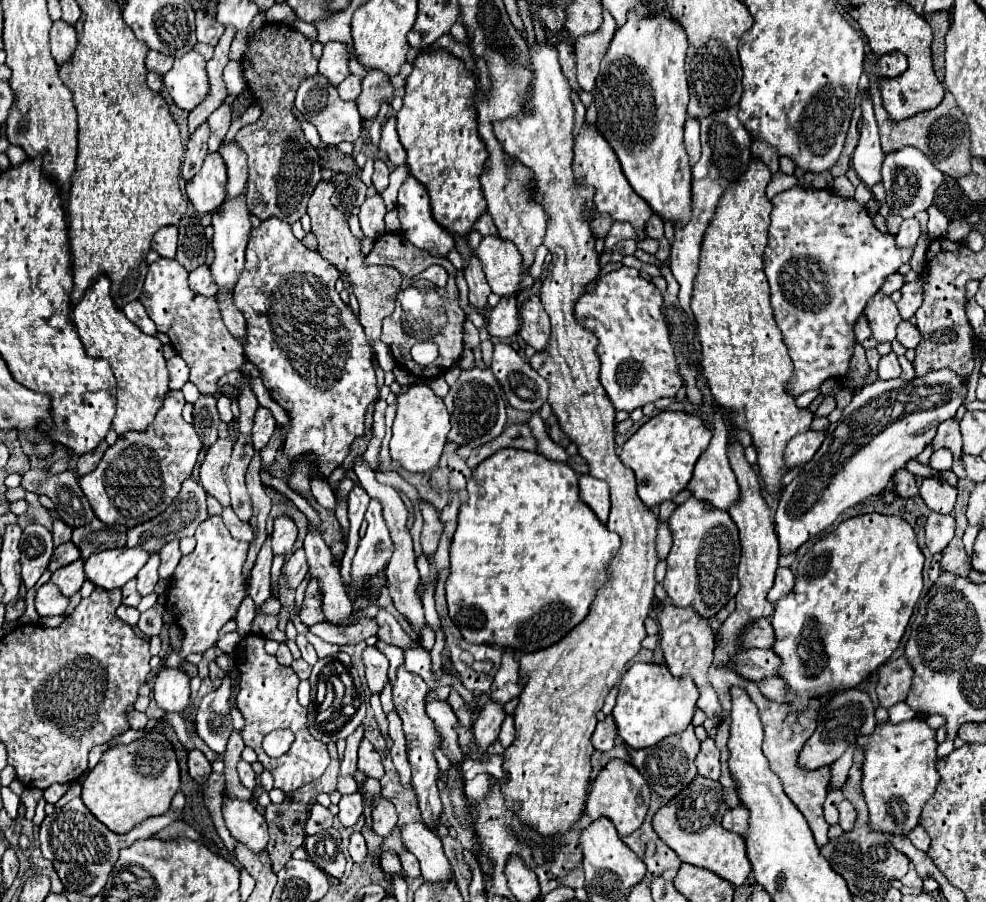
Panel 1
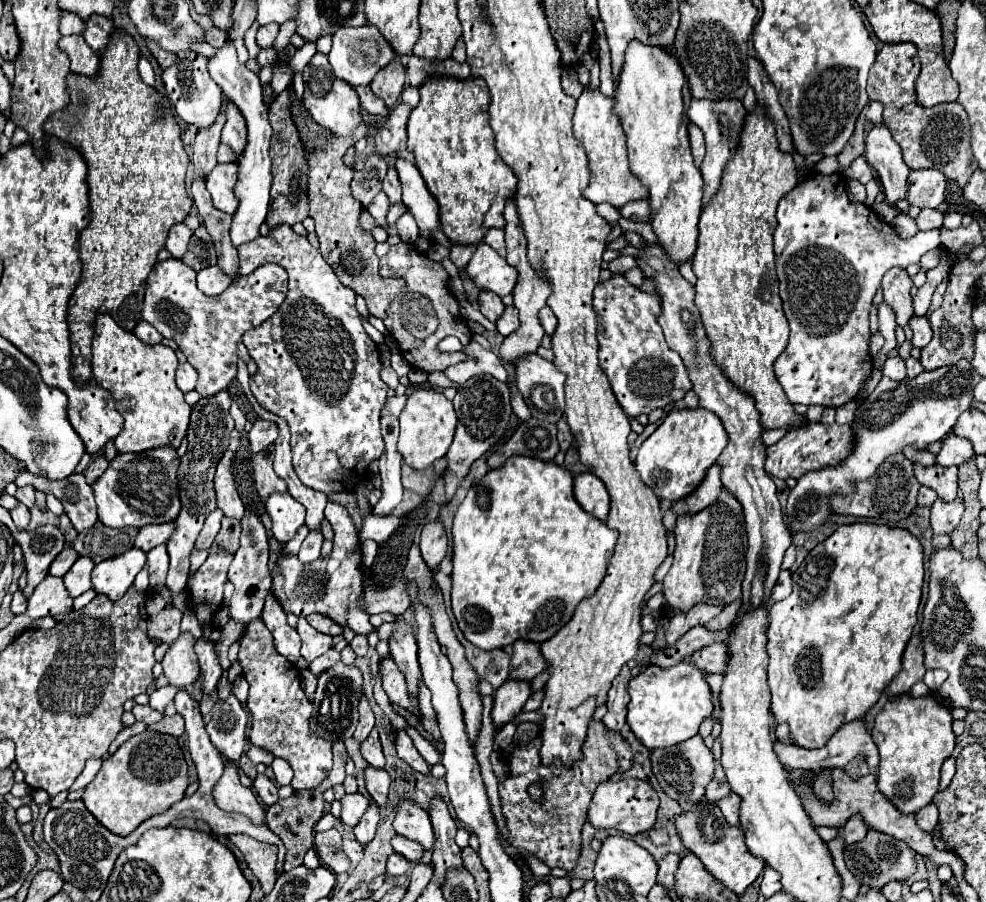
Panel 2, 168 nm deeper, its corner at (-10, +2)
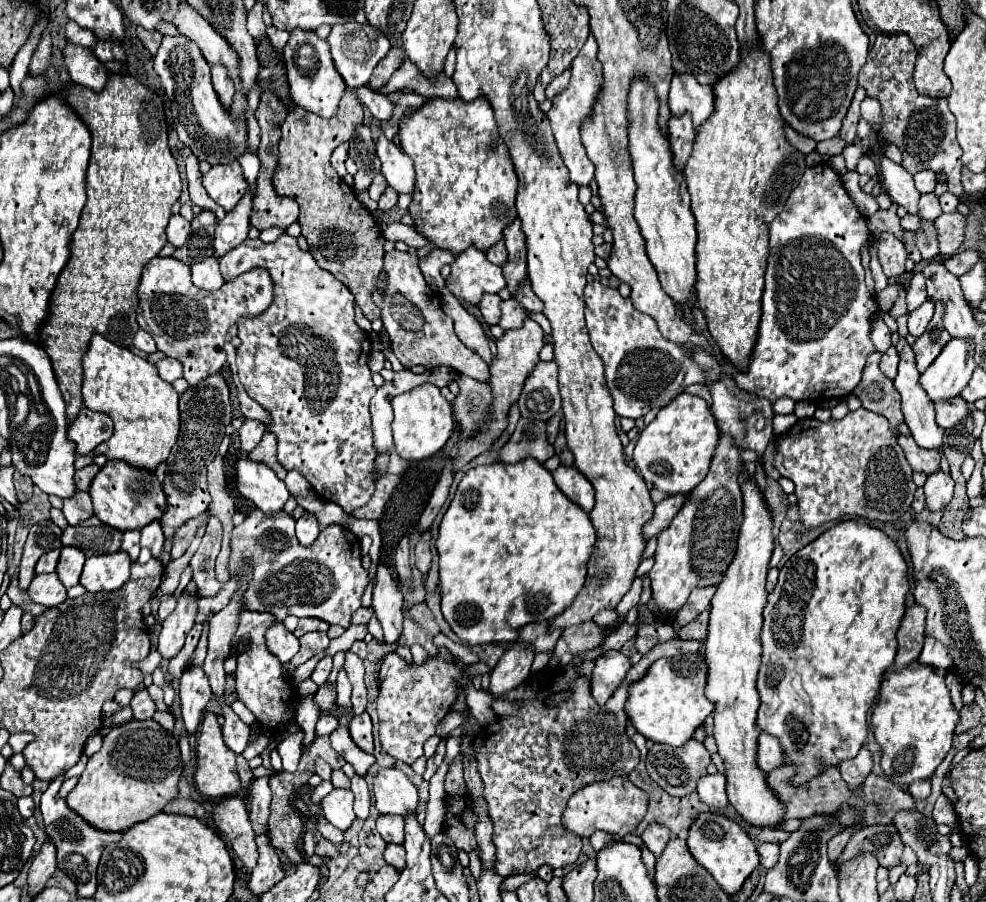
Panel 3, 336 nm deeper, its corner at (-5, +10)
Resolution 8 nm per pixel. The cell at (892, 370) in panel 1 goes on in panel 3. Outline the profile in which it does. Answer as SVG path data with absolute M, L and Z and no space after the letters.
M895 347L887 349L887 353L883 353L883 359L881 359L881 371L889 377L889 379L895 379L897 375L897 363L899 363L899 357L895 353Z

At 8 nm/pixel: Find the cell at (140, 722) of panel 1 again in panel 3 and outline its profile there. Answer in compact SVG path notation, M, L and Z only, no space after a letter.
M139 689L135 691L133 699L131 699L131 709L133 709L133 717L137 721L145 721L145 719L151 719L153 713L155 713L155 703L153 699L149 697L147 689Z

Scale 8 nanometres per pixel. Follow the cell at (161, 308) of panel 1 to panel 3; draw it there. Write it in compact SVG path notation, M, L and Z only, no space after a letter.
M173 257L151 259L141 275L137 323L151 333L157 351L177 359L183 365L183 379L197 385L201 379L219 373L225 365L225 333L239 317L255 317L273 301L271 277L265 269L251 269L241 277L225 283L217 291L203 291L191 283L191 271Z

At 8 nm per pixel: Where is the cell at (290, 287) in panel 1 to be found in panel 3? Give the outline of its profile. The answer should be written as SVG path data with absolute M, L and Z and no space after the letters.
M287 233L273 243L245 239L239 247L223 255L219 265L225 283L255 267L263 267L271 273L273 303L269 309L259 317L239 317L237 323L241 339L237 347L237 369L243 373L241 385L251 399L271 413L271 425L267 425L267 429L277 435L279 463L287 471L299 471L321 499L339 505L345 513L353 513L371 499L379 471L375 467L377 449L373 447L369 415L369 401L377 391L367 367L371 341L353 319L355 299L351 291L329 271L321 269L309 251L301 251L297 239Z

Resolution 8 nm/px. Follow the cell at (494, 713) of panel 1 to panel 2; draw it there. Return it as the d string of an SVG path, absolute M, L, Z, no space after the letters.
M506 681L494 693L494 707L492 707L492 723L494 727L504 727L510 723L524 707L526 699L530 697L530 683L526 681Z

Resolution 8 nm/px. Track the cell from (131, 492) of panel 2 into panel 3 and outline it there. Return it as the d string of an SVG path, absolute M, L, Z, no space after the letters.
M107 461L107 465L93 479L89 495L95 517L119 531L143 529L151 521L161 519L165 511L165 493L157 475L145 469L133 469L127 463L123 465L123 461Z

